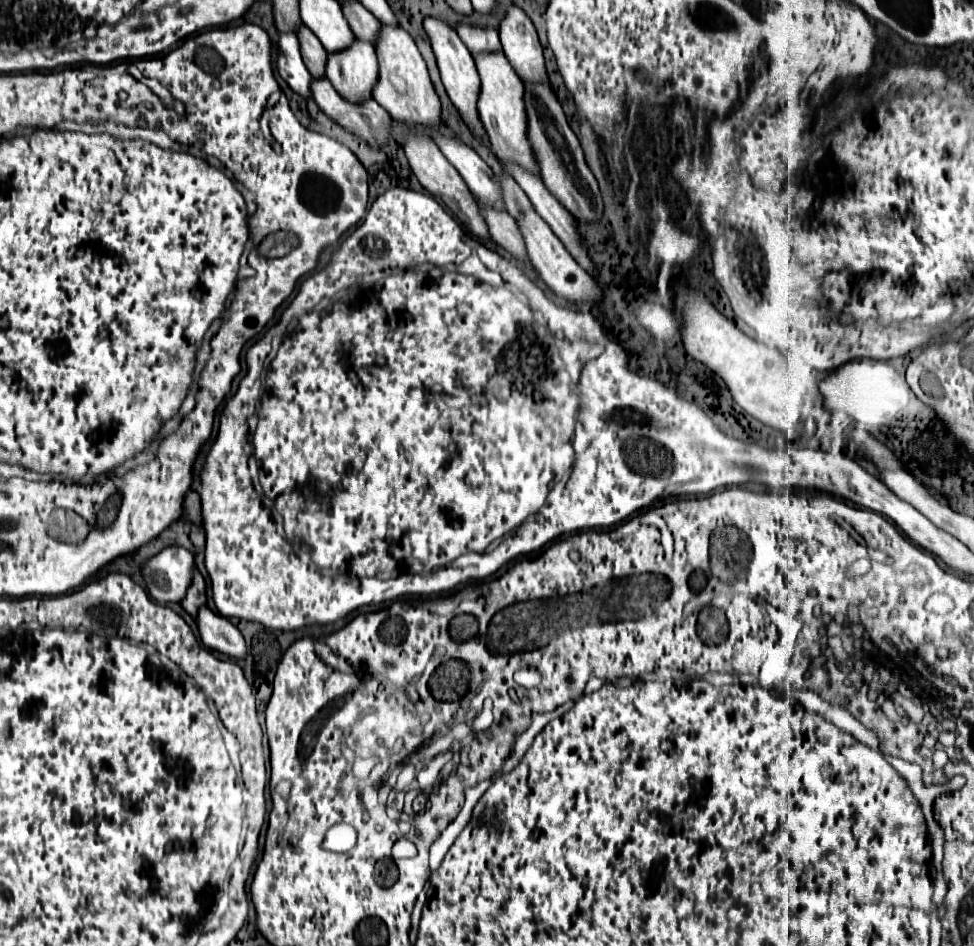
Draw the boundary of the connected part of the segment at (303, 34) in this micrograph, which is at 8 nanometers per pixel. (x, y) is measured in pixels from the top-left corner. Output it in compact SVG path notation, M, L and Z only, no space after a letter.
M301 26L297 38L301 42L301 54L303 54L303 60L309 68L309 72L315 78L325 78L323 66L327 62L327 50L323 48L323 44L317 40L317 36L307 26Z

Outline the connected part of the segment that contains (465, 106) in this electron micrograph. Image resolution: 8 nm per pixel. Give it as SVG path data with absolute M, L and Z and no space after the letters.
M425 18L423 26L425 26L425 30L431 38L431 46L433 46L433 52L437 56L437 66L439 66L439 72L441 72L441 80L445 84L445 90L447 90L453 106L459 110L459 114L461 114L463 122L467 124L467 128L471 130L471 134L477 140L481 140L483 144L487 144L487 132L483 128L483 122L481 122L477 106L475 106L475 98L479 98L479 74L475 74L475 60L473 60L471 52L461 42L461 38L455 34L455 30L451 26L447 26L443 20Z

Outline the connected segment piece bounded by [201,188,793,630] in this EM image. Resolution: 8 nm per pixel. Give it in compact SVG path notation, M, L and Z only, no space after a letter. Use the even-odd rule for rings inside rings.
M393 188L393 190L387 190L387 192L385 192L385 194L381 194L381 196L379 196L379 198L377 198L377 200L375 200L375 202L373 202L373 206L371 206L371 208L369 208L369 212L367 212L367 218L365 218L365 220L363 220L363 224L361 224L361 226L359 226L359 228L357 228L357 230L355 230L355 232L353 232L353 234L351 234L351 236L349 236L349 238L347 238L347 240L345 240L345 242L343 242L343 244L341 244L341 248L339 248L339 250L337 250L337 252L335 252L335 254L333 254L333 258L331 258L331 262L329 262L329 266L327 266L327 268L323 268L323 270L321 270L321 272L314 272L314 273L312 273L312 274L310 274L310 276L306 276L306 277L305 277L305 278L304 278L304 279L303 279L303 280L301 280L301 281L300 281L300 284L299 284L299 294L297 294L297 296L295 296L295 300L293 300L293 302L291 302L291 304L289 304L289 306L288 306L288 307L287 307L287 310L285 310L285 311L284 311L284 312L283 312L283 313L282 313L282 315L281 315L281 317L283 317L283 319L282 319L282 320L281 320L281 321L280 321L280 322L278 322L278 323L277 323L277 324L275 324L275 325L274 325L274 326L272 326L272 327L271 327L271 328L268 328L268 329L267 329L267 330L266 330L266 332L265 332L265 333L264 333L264 335L263 335L263 338L261 338L261 340L259 340L259 342L255 342L255 344L253 344L253 346L251 346L251 348L249 348L249 352L247 352L247 366L249 366L249 368L247 368L247 374L245 374L245 378L243 378L243 380L241 380L241 384L239 384L239 390L237 390L237 394L235 394L235 396L233 396L233 398L229 398L229 402L227 402L227 404L225 404L225 410L223 410L223 412L221 412L221 424L219 424L219 436L217 436L217 440L215 440L215 442L213 442L213 446L211 446L211 450L217 450L217 446L235 446L235 450L223 450L223 462L217 462L217 464L215 464L215 472L217 472L217 482L205 482L205 494L201 494L201 508L203 508L203 526L205 526L205 534L207 534L207 548L205 548L205 566L207 566L207 572L209 572L209 576L211 576L211 582L213 582L213 600L215 600L215 606L217 606L217 610L219 610L219 614L221 614L221 616L225 616L225 618L241 618L241 620L253 620L253 622L259 622L259 624L263 624L263 626L265 626L265 628L271 628L271 630L297 630L297 628L303 628L303 626L307 626L307 624L329 624L329 622L335 622L335 620L339 620L339 618L343 618L343 616L347 616L347 614L349 614L349 612L353 612L353 610L357 610L357 608L361 608L361 606L367 606L367 604L373 604L373 602L375 602L375 604L381 604L381 602L391 602L391 600L395 600L395 598L399 598L399 596L405 596L405 594L437 594L437 592L447 592L447 590L453 590L453 588L455 588L455 586L457 586L457 584L467 584L467 582L471 582L471 580L483 580L483 578L487 578L487 576L491 576L491 574L495 574L495 572L497 572L497 570L499 570L499 568L501 568L501 566L505 566L505 564L507 564L507 562L511 562L511 560L515 560L515 558L521 558L521 556L527 556L527 554L531 554L531 552L537 552L537 550L541 550L541 548L543 548L543 546L545 546L545 544L549 544L549 542L553 542L553 540L557 540L557 538L559 538L559 536L567 536L567 534L575 534L575 532L577 532L577 530L587 530L587 528L597 528L597 526L601 526L601 528L607 528L607 526L613 526L613 524L619 524L619 522L623 522L623 520L625 520L625 518L629 518L629 516L631 516L631 514L635 514L635 512L639 512L639 510L643 510L643 508L649 508L649 506L651 506L651 504L655 504L655 502L659 502L659 500L665 500L665 498L671 498L671 496L689 496L689 494L707 494L707 492L711 492L711 490L715 490L715 488L723 488L723 486L731 486L731 484L745 484L745 482L761 482L761 484L769 484L769 486L773 486L773 488L781 488L781 486L793 486L793 484L791 484L791 456L789 456L789 454L787 454L787 452L783 452L783 450L767 450L767 448L761 448L761 446L757 446L757 444L745 444L745 442L741 442L741 440L737 440L737 438L731 438L731 436L727 436L727 434L723 434L723 432L721 432L721 430L719 430L719 428L717 428L717 426L715 426L715 424L713 424L713 420L711 420L711 418L707 418L707 416L705 416L705 412L703 412L703 410L699 410L699 406L695 406L695 404L689 404L689 402L685 402L685 400L683 400L683 398L679 398L679 396L677 396L677 392L673 392L673 390L671 390L671 388L667 388L667 386L663 386L663 384L661 384L661 382L657 382L657 380L655 380L655 378L645 378L645 376L639 376L639 374L633 374L633 372L631 372L631 370L629 370L629 360L627 360L627 354L625 354L625 350L623 350L623 348L621 348L621 346L619 346L619 344L615 344L615 342L611 342L611 340L605 340L605 350L603 350L603 354L601 354L601 356L597 356L597 358L591 358L591 360L587 360L587 362L583 362L583 361L582 361L582 360L581 360L581 349L579 349L579 347L577 347L577 345L578 345L578 343L579 343L579 342L580 342L580 343L581 343L581 342L583 342L583 340L591 340L591 338L597 338L597 336L603 336L603 332L601 332L601 326L599 326L599 324L597 324L597 322L595 322L595 318L593 318L593 316L591 316L591 314L583 314L583 312L573 312L573 310L565 310L565 308L559 308L559 306L557 306L557 305L556 305L556 304L555 304L555 303L554 303L554 301L553 301L553 300L552 300L552 299L551 299L551 298L549 298L549 297L547 297L547 294L546 294L546 292L545 292L545 291L544 291L544 290L542 290L542 289L540 289L540 288L539 288L539 287L538 287L538 286L537 286L537 285L536 285L536 284L535 284L535 283L534 283L534 282L532 282L532 281L531 281L531 280L530 280L530 279L529 279L529 278L528 278L528 277L527 277L527 276L526 276L526 275L525 275L525 274L524 274L524 272L523 272L523 270L522 270L522 269L521 269L521 268L520 268L520 267L519 267L519 266L518 266L518 265L517 265L517 264L515 264L515 262L510 262L510 260L509 260L509 258L506 258L506 257L503 257L503 256L501 256L501 255L500 255L500 254L499 254L499 253L498 253L498 252L493 252L493 250L489 250L489 252L490 252L490 256L485 256L485 254L479 254L479 248L477 248L477 246L479 246L479 242L477 242L477 238L473 238L473 236L471 236L471 234L467 234L467 232L465 232L465 230L463 230L463 228L461 228L461 226L459 226L459 224L457 224L457 222L455 222L455 220L453 220L453 218L451 218L451 216L449 216L449 214L447 214L447 212L445 212L445 210L443 210L443 208L441 208L441 204L439 204L439 202L437 202L437 200L435 200L435 198L431 198L431 196L427 196L427 194L419 194L419 192L413 192L413 190L407 190L407 188ZM455 262L463 262L463 263L462 263L462 264L460 264L460 265L458 265L458 266L456 266L456 267L455 267L455 268L453 268L453 270L452 270L452 271L451 271L451 272L447 272L447 270L443 270L443 266L455 266ZM415 264L433 264L433 270L429 270L429 272L427 272L427 274L421 274L421 272L417 272L417 270L411 270L411 268L413 268L413 266L415 266ZM381 268L387 268L387 270L389 270L389 272L391 272L391 270L395 270L395 268L399 268L399 272L393 272L393 274L387 274L387 278L383 278L383 280L379 280L379 282L377 282L377 284L373 284L373 286L361 286L361 288L357 288L357 290L353 290L353 292L351 292L351 294L349 294L349 298L347 298L347 300L341 300L341 302L347 302L347 304L345 304L345 306L343 306L343 304L341 304L341 306L337 306L337 308L331 308L331 310L329 310L329 308L327 308L327 310L321 310L321 312L315 312L315 310L311 310L311 308L313 308L313 306L315 306L315 304L319 304L319 300L321 300L321 298L323 298L323 296L333 296L333 294L337 294L337 292L343 292L343 290L349 290L349 288L353 288L353 286L357 286L357 284L361 284L361 280L363 280L363 276L367 276L367 274L373 274L373 272L379 272L379 270L381 270ZM294 318L299 318L299 326L297 326L297 328L295 328L295 330L289 330L289 332L287 332L287 334L285 334L285 336L283 336L283 344L281 344L281 346L279 346L279 352L277 352L277 358L275 358L275 360L273 360L273 362L271 362L271 370L269 370L269 374L267 374L267 390L265 390L265 392L263 392L263 396L261 396L261 386L263 386L263 380L261 380L261 372L263 372L263 360L261 360L261 358L267 358L267 356L269 356L269 352L271 352L271 340L273 340L273 336L275 336L275 335L278 335L278 334L279 334L279 335L283 335L283 334L284 334L284 333L285 333L285 332L286 332L286 330L287 330L287 326L288 326L288 325L289 325L289 323L290 323L290 322L291 322L291 320L292 320L292 319L294 319ZM576 370L580 370L580 373L581 373L581 376L580 376L580 375L579 375L579 400L581 400L581 408L580 408L580 402L579 402L579 403L578 403L578 409L579 409L579 410L578 410L578 412L579 412L579 413L580 413L580 414L579 414L579 415L580 415L580 417L578 417L578 420L577 420L577 422L576 422L576 424L575 424L575 418L577 418L577 396L575 396L575 394L573 394L573 392L571 392L571 386L572 386L572 387L578 387L578 383L576 383ZM259 396L261 396L261 410L259 410L259 426L257 426L257 434L253 434L253 452L255 452L255 458L257 458L257 464L259 464L259 470L261 470L261 474L259 474L259 480L261 480L261 486L263 486L263 490L265 490L265 496L269 496L269 498L271 498L271 500L273 500L273 506L275 506L275 510L277 510L277 512L279 512L279 514L281 514L281 516L283 516L283 520L285 520L285 524L283 524L283 528L281 528L281 526L279 526L279 524L277 524L277 522L275 522L275 520L273 520L273 516L271 516L271 508L269 508L269 506L265 506L265 504L263 504L263 502L261 502L261 496L259 496L259 494L257 494L257 490L255 490L255 486L253 486L253 480L251 480L251 476L249 476L249 464L247 464L247 460L249 460L249 456L251 456L251 452L249 452L249 450L251 450L251 444L249 444L249 424L247 424L247 416L251 416L251 414L255 414L255 408L257 408L257 402L259 402ZM571 462L573 462L573 472L568 472L568 473L567 473L567 474L566 474L566 477L568 477L568 479L567 479L567 481L566 481L566 482L565 482L565 488L563 488L563 492L561 492L561 494L549 494L549 496L547 496L547 492L549 492L549 490L553 490L553 488L552 488L552 489L551 489L551 484L553 484L553 482L555 482L555 480L559 480L559 478L561 478L561 476L563 476L563 472L565 472L565 470L567 470L567 468L569 468L569 466L571 466ZM493 540L501 540L501 542L499 542L499 543L496 543L496 546L495 546L495 545L494 545L494 546L489 546L489 544L491 544L491 542L493 542Z

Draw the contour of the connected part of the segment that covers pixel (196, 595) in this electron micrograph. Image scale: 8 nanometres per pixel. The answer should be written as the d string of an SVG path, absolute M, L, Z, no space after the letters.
M195 572L193 584L191 584L191 588L187 590L187 596L185 596L185 600L181 602L181 606L189 612L191 618L197 618L199 608L205 606L205 604L207 604L207 586L205 586L203 576L199 576L199 572Z

